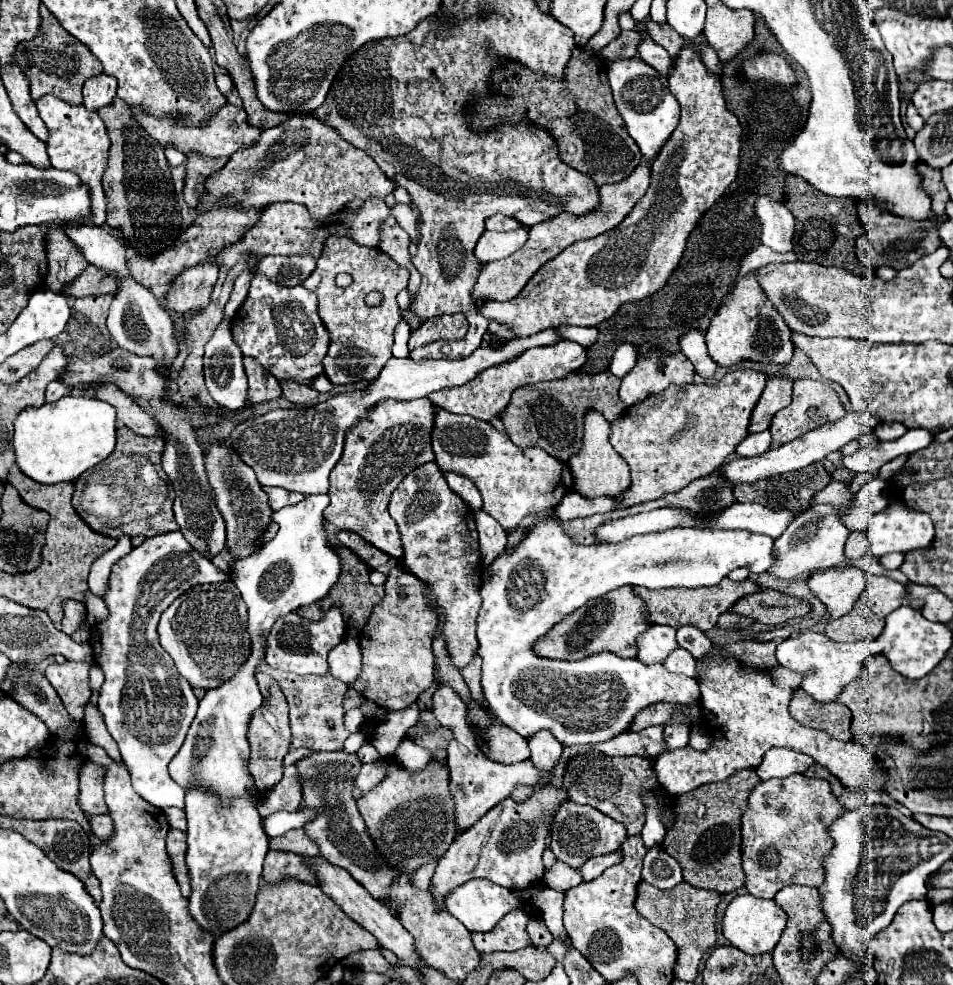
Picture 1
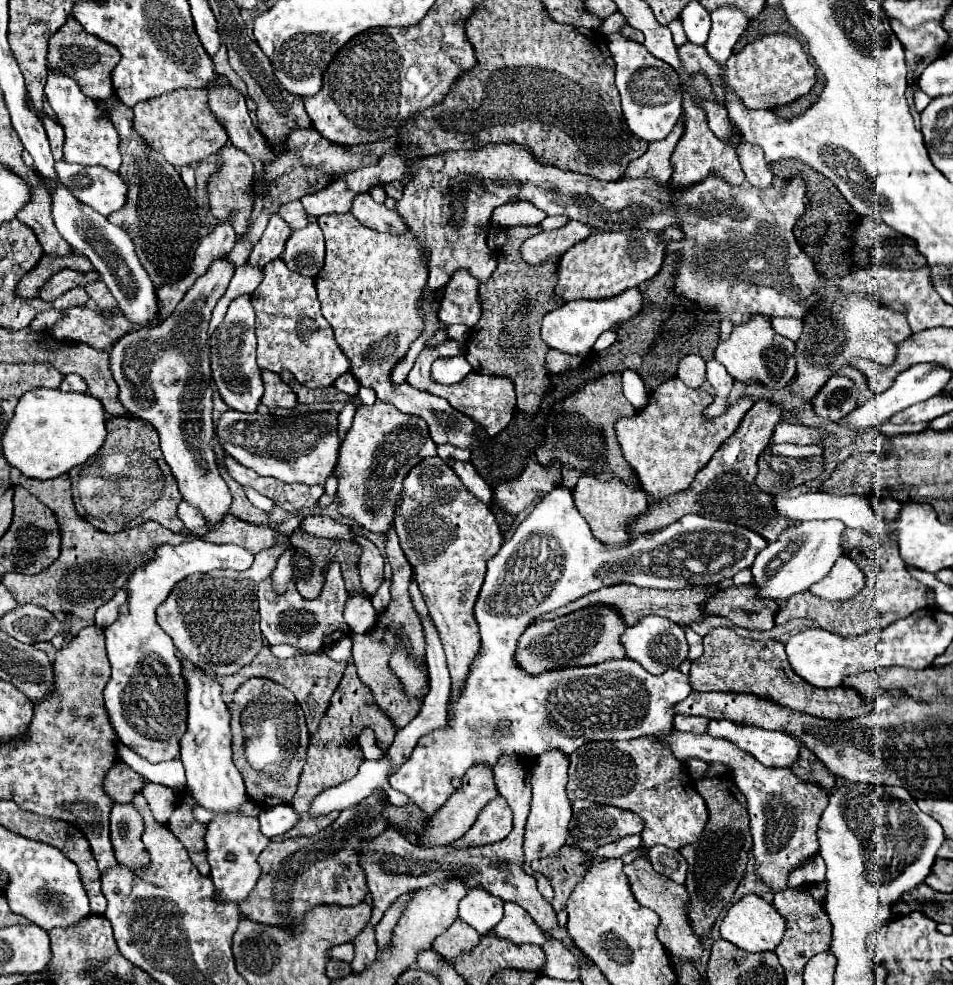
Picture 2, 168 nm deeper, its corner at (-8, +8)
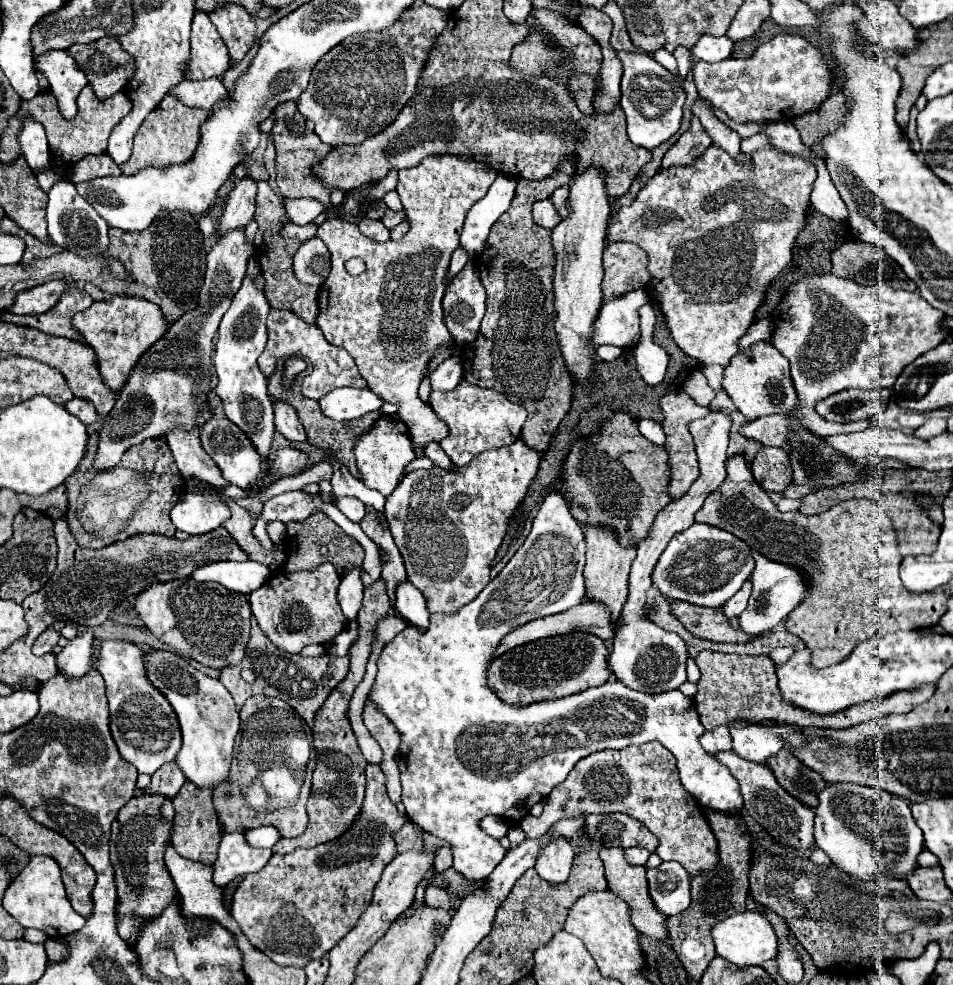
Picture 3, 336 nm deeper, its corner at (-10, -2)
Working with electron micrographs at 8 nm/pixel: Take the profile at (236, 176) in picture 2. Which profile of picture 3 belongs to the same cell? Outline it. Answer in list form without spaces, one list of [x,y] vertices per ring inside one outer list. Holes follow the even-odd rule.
[[[257,182],[259,186],[259,194],[257,194],[257,236],[255,236],[255,248],[261,252],[261,244],[263,244],[263,264],[261,264],[261,272],[265,278],[265,294],[271,302],[273,308],[279,310],[291,310],[293,314],[297,314],[301,320],[305,322],[315,322],[317,320],[317,312],[319,312],[319,288],[317,286],[307,286],[303,282],[299,282],[293,274],[293,256],[299,248],[299,244],[303,244],[301,240],[295,238],[283,238],[281,236],[281,228],[291,222],[285,210],[285,204],[281,202],[281,198],[277,196],[277,192],[267,184],[267,182]]]

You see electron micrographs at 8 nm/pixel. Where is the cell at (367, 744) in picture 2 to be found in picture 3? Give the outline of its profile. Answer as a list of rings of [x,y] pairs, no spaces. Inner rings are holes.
[[[367,764],[365,776],[367,776],[367,792],[365,792],[363,812],[359,814],[359,818],[355,820],[349,832],[345,832],[337,840],[319,844],[317,848],[311,850],[299,848],[285,856],[273,854],[263,870],[255,874],[247,874],[243,878],[243,882],[239,884],[233,896],[231,916],[239,922],[249,942],[281,966],[303,968],[311,960],[323,958],[347,932],[351,932],[359,916],[371,904],[375,884],[379,882],[385,864],[395,858],[395,842],[391,834],[399,830],[409,818],[401,814],[397,806],[389,800],[385,790],[385,776],[377,764]]]

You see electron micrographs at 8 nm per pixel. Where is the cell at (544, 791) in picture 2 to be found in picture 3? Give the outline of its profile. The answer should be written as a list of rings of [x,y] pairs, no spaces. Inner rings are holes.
[[[553,840],[541,850],[541,856],[535,862],[535,870],[543,880],[551,884],[563,884],[569,878],[573,858],[575,850],[567,840]]]

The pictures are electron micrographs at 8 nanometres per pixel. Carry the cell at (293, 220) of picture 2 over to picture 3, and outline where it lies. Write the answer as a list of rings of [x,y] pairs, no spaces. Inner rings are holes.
[[[285,198],[283,202],[287,206],[287,214],[289,214],[291,222],[299,224],[299,226],[313,222],[323,212],[323,206],[317,200],[311,200],[311,198],[299,198],[299,200]]]

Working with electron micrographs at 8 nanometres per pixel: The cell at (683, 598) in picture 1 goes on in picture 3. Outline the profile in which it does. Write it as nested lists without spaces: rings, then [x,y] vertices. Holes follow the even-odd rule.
[[[585,600],[583,604],[571,608],[571,610],[563,612],[563,614],[553,614],[553,616],[545,616],[545,618],[541,618],[541,620],[531,620],[531,622],[519,626],[519,628],[511,630],[511,632],[499,642],[499,646],[497,646],[493,658],[501,656],[503,652],[507,652],[507,650],[511,650],[511,648],[515,648],[515,646],[521,646],[521,644],[527,644],[527,642],[533,642],[533,640],[539,640],[539,638],[547,638],[547,636],[567,634],[567,632],[587,632],[587,634],[599,636],[601,640],[611,640],[611,638],[615,636],[617,628],[611,626],[611,616],[609,616],[609,612],[607,612],[601,604]]]

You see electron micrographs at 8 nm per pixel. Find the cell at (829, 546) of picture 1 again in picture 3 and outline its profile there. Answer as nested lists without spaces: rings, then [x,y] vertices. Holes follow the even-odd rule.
[[[751,550],[751,554],[755,560],[755,570],[751,574],[753,592],[751,592],[745,612],[739,616],[739,626],[745,634],[757,638],[771,632],[807,596],[807,584],[799,570],[785,564],[771,562],[765,556],[761,556],[757,550]]]

